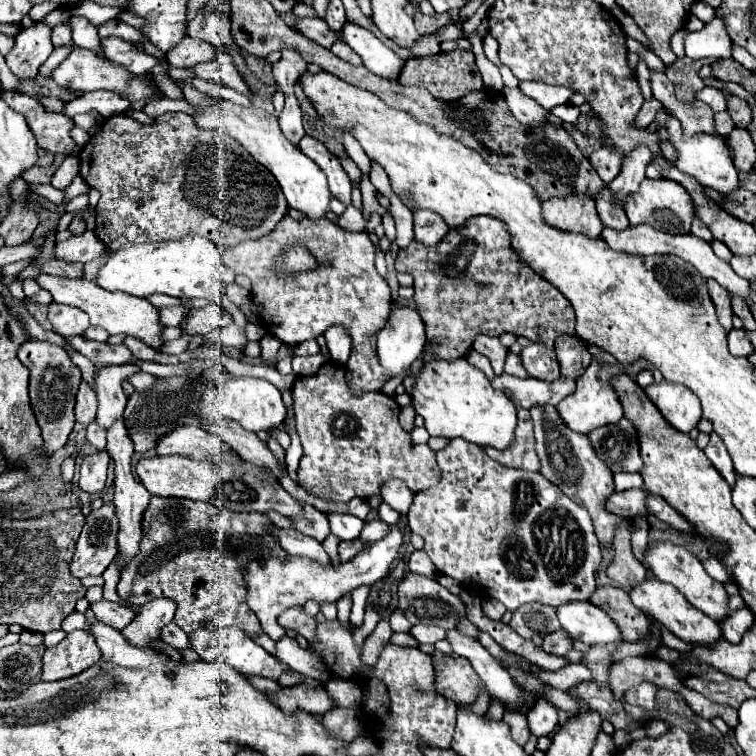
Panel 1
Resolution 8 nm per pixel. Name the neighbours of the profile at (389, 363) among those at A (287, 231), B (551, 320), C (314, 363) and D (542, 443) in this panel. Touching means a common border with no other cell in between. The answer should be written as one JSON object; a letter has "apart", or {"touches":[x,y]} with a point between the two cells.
{"A":{"touches":[381,366]},"B":{"touches":[424,325]},"C":"apart","D":"apart"}

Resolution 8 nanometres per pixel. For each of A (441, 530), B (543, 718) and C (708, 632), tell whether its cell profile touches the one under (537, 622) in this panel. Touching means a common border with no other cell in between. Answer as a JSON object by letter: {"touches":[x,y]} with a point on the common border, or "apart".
{"A":{"touches":[534,601]},"B":"apart","C":"apart"}

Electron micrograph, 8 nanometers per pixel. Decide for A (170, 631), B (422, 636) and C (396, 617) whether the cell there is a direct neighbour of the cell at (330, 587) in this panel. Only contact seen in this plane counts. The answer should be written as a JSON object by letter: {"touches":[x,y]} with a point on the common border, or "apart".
{"A":"apart","B":"apart","C":"apart"}

